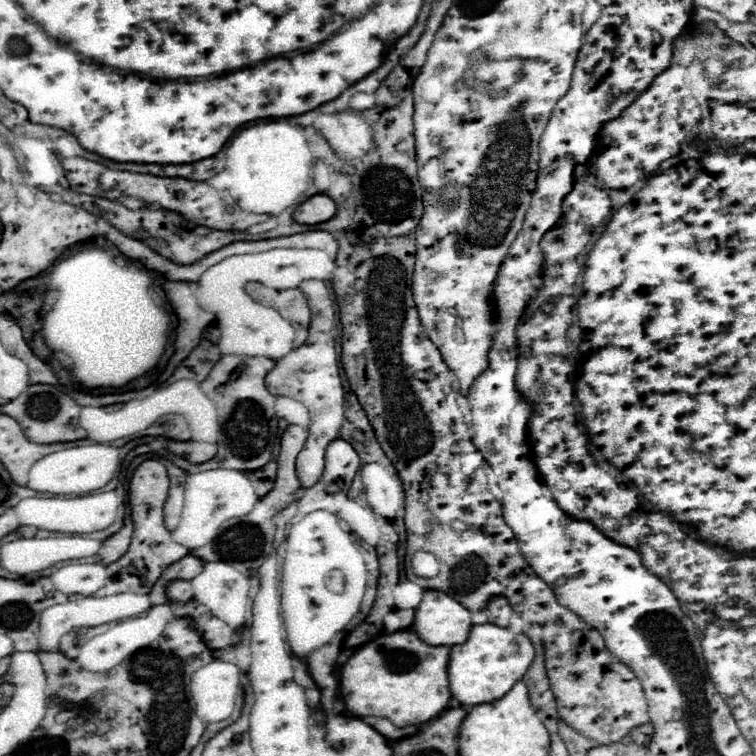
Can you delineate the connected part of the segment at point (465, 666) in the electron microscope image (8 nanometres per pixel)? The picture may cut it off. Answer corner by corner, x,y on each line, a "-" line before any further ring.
479,624
473,626
465,644
457,644
451,648
449,656
449,686
451,694
459,704
477,706
489,704
503,698
515,682
519,682
529,664
533,662
535,648
525,634
515,634
509,628
501,628
495,624

